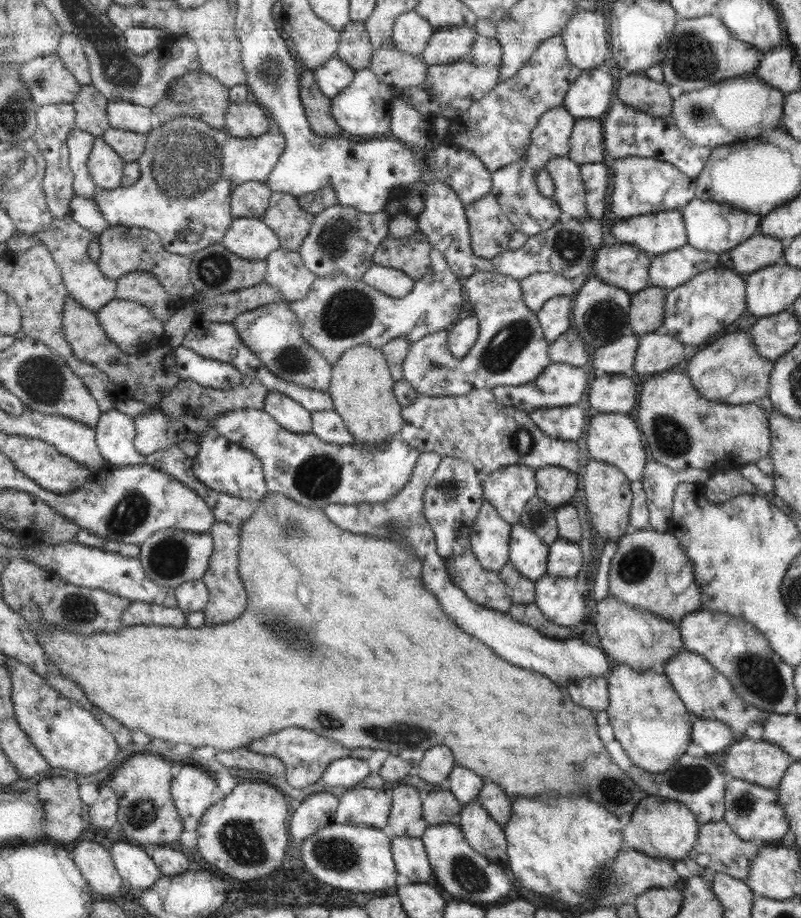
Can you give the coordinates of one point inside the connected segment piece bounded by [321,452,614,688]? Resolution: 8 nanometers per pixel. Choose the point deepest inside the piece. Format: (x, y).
(401, 518)

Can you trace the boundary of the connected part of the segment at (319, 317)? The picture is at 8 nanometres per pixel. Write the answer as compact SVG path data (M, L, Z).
M432 248L429 257L431 258L430 270L421 276L420 280L415 281L414 288L404 298L385 296L363 281L352 280L344 276L342 272L336 272L334 276L317 276L304 298L300 301L286 302L286 304L297 317L304 340L332 366L344 352L362 343L378 349L398 337L404 337L406 341L413 343L423 336L445 329L449 330L451 326L454 326L458 322L458 317L462 312L462 302L464 302L462 280L456 276L455 272L452 272L442 253Z

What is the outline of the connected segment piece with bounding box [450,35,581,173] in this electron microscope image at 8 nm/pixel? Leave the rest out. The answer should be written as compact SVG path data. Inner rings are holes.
M561 35L543 40L512 78L499 81L493 90L473 102L468 110L464 111L464 114L458 118L455 124L450 137L451 142L474 153L491 173L496 172L498 168L520 160L522 156L526 156L526 150L530 144L530 134L537 125L538 119L546 111L563 104L568 88L570 88L573 80L580 76L580 73L581 70L568 60Z

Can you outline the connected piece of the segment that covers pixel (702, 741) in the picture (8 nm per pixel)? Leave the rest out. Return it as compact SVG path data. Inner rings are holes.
M699 718L692 723L691 741L699 744L705 752L720 752L738 738L728 725L719 720Z

